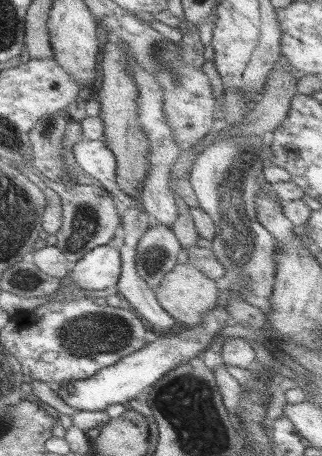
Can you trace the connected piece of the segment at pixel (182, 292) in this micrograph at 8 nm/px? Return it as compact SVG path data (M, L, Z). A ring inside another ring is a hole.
M177 263L167 271L161 283L155 287L154 297L157 304L177 323L183 326L194 326L200 322L203 315L217 305L218 299L218 282L207 279L203 273L197 271L195 267L187 263L179 265Z

